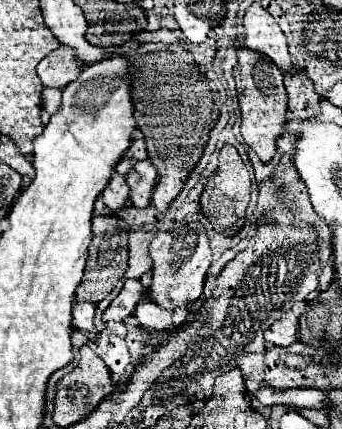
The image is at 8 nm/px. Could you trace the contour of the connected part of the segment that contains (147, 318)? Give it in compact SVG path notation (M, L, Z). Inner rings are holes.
M143 296L143 300L137 304L135 308L135 316L139 320L141 328L147 330L157 330L157 332L165 332L165 330L175 330L175 322L173 322L173 314L151 304L149 296Z

